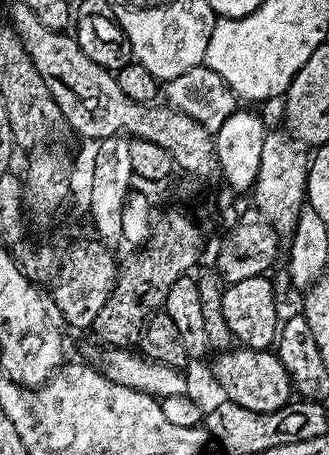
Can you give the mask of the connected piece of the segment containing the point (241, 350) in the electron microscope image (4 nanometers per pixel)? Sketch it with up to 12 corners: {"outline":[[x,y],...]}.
{"outline":[[225,349],[213,379],[226,400],[271,413],[294,398],[272,350]]}

